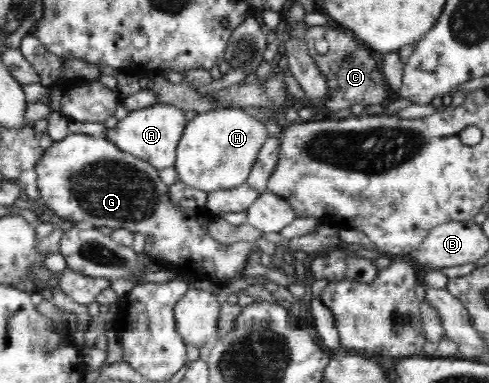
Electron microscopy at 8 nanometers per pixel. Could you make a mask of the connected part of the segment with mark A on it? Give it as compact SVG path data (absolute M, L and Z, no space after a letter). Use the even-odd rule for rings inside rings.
M157 103L149 108L129 111L123 120L118 120L115 128L106 128L104 136L107 140L117 145L117 148L135 155L137 158L146 160L159 170L174 166L176 150L180 136L184 132L185 111L173 104Z

